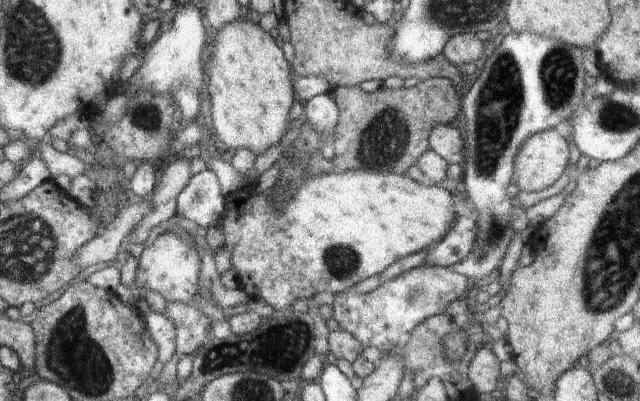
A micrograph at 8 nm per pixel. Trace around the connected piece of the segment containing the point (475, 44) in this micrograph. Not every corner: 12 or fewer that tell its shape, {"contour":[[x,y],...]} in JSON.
{"contour":[[476,34],[448,39],[442,54],[463,70],[480,59],[484,44]]}

